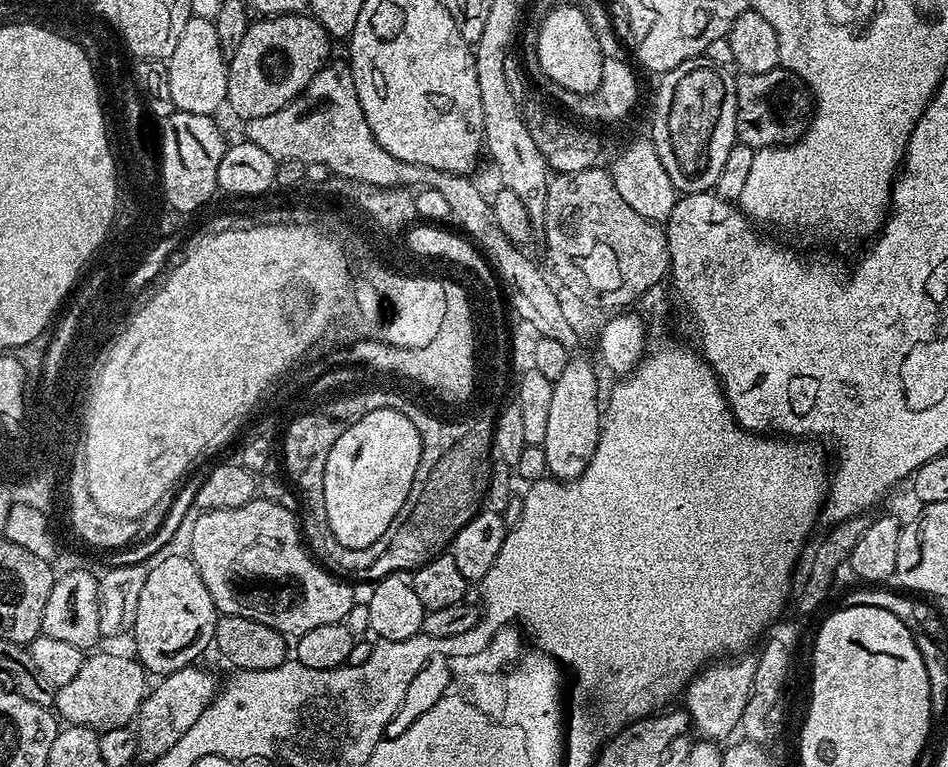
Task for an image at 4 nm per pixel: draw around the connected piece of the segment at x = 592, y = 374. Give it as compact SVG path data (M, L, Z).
M569 359L566 370L552 381L550 394L550 418L546 421L546 438L543 442L546 454L547 475L558 481L577 480L590 466L594 450L598 446L602 423L602 396L596 372L588 360Z

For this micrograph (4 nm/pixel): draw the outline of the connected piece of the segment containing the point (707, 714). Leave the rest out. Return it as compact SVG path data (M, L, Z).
M742 656L711 663L689 681L684 692L684 699L686 698L684 708L689 715L693 729L696 728L701 739L713 742L721 742L720 740L724 739L727 741L730 738L728 736L740 728L742 714L745 713L746 704L752 693L755 669L755 659Z

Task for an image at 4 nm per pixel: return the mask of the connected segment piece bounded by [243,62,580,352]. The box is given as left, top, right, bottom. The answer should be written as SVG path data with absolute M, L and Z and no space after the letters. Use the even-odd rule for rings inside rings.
M329 62L320 69L306 86L306 90L300 96L296 96L282 110L274 110L274 114L266 114L266 118L254 118L243 125L247 143L254 146L262 146L266 154L270 154L277 162L286 159L309 164L321 164L326 166L333 176L341 176L344 179L356 180L358 183L370 183L374 187L407 188L419 190L429 188L438 190L438 194L446 197L450 202L450 210L454 220L461 224L468 240L472 242L482 253L499 280L503 297L515 314L528 325L532 326L539 337L551 338L554 342L561 343L569 352L575 351L580 340L571 322L564 314L564 308L560 300L548 282L549 277L542 274L535 262L530 260L506 234L496 218L494 205L489 197L480 193L480 188L474 181L468 180L467 175L459 176L453 172L434 170L430 166L418 166L414 162L402 162L402 158L394 158L390 150L382 150L370 130L370 122L366 122L366 114L362 114L362 102L358 102L358 90L354 90L354 78L352 69L347 63L335 64Z

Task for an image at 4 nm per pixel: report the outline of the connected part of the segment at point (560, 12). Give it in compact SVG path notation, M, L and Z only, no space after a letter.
M574 6L553 7L546 14L536 40L536 57L554 82L579 96L590 96L598 90L606 52L600 48L596 33L582 10Z

